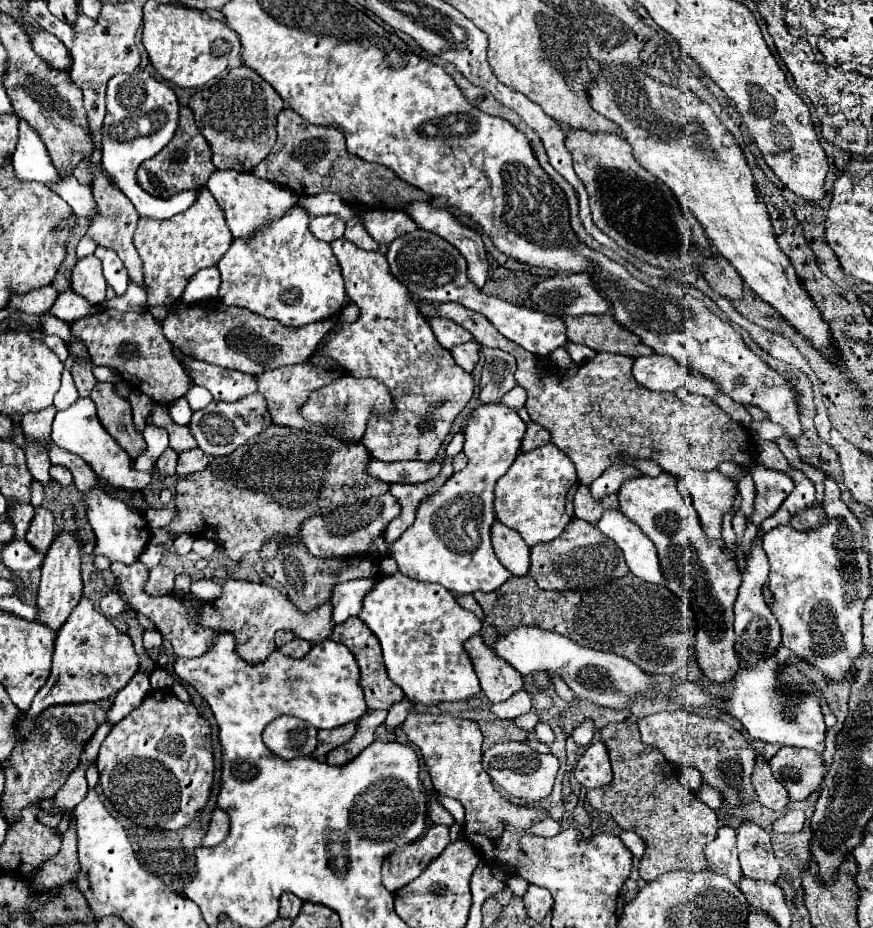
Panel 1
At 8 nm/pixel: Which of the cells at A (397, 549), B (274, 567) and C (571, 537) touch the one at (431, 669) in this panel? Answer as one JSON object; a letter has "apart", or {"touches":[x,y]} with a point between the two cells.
{"A":{"touches":[427,582]},"B":{"touches":[349,580]},"C":"apart"}

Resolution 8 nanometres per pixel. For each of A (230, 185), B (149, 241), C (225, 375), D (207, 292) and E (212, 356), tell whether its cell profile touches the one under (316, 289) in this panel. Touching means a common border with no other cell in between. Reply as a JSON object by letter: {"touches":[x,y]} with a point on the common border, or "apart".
{"A":{"touches":[267,226]},"B":{"touches":[224,253]},"C":"apart","D":{"touches":[219,280]},"E":{"touches":[273,318]}}

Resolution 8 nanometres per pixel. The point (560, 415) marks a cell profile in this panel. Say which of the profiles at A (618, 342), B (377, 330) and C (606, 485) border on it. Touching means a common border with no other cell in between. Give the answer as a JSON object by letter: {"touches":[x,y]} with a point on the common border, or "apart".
{"A":{"touches":[617,353]},"B":{"touches":[420,310]},"C":{"touches":[603,472]}}

